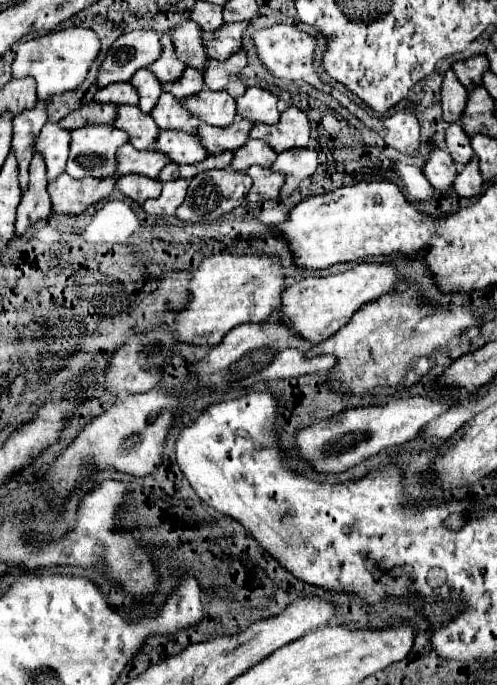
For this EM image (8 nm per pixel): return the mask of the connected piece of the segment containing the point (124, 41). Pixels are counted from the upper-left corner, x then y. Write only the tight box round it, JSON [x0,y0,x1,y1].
[97,31,161,89]

